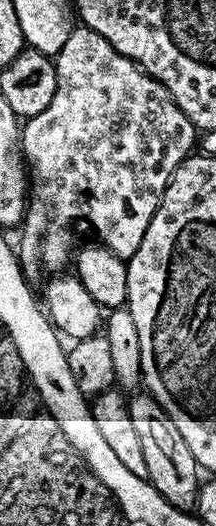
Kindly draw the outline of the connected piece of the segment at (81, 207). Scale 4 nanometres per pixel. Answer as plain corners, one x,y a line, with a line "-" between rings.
75,26
72,34
68,34
68,42
64,42
64,50
58,52
54,65
56,94
52,103
45,110
40,110
40,114
29,117
20,128
20,152
28,165
32,195
20,228
22,245
17,245
16,255
23,273
30,278
42,272
34,257
34,236
42,236
38,256
43,266
62,268
69,260
71,263
76,248
74,227
77,224
82,228
90,227
98,235
97,243
101,247
121,260
129,261
130,256
140,250
144,230
148,230
148,222
152,222
152,214
156,214
160,206
174,169
191,155
196,146
193,122
186,117
184,110
180,110
180,106
176,106
165,86
124,58
124,54
100,38
96,30

